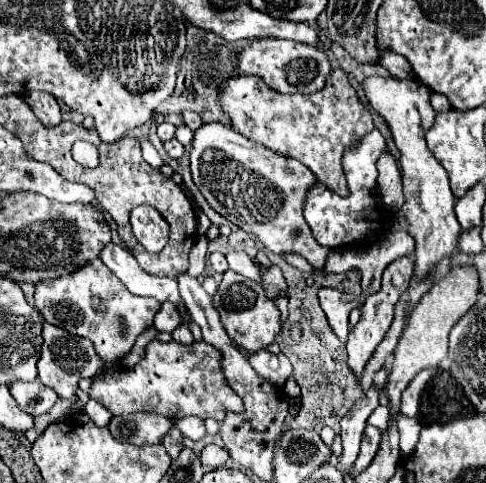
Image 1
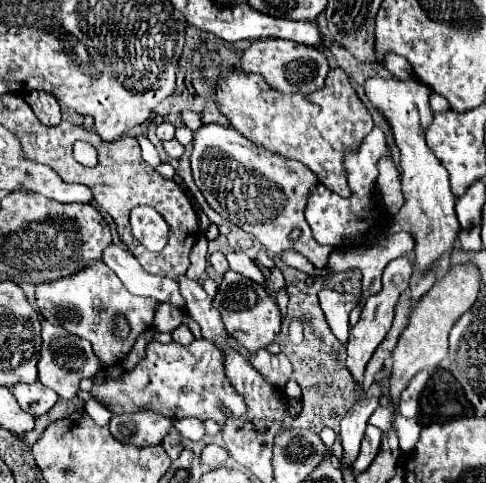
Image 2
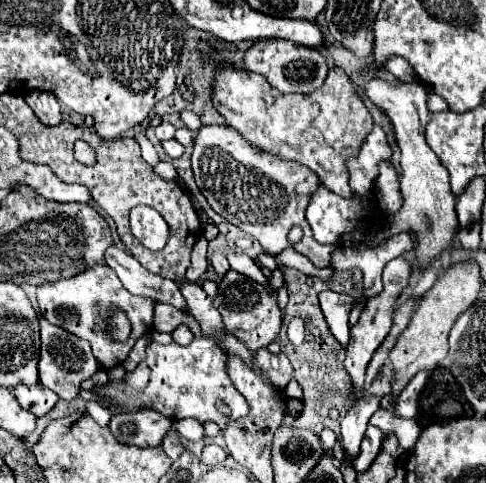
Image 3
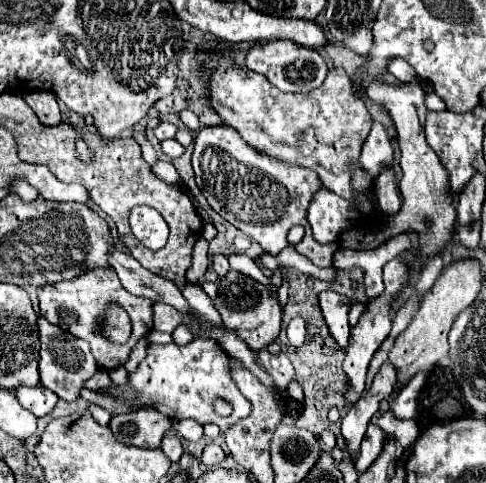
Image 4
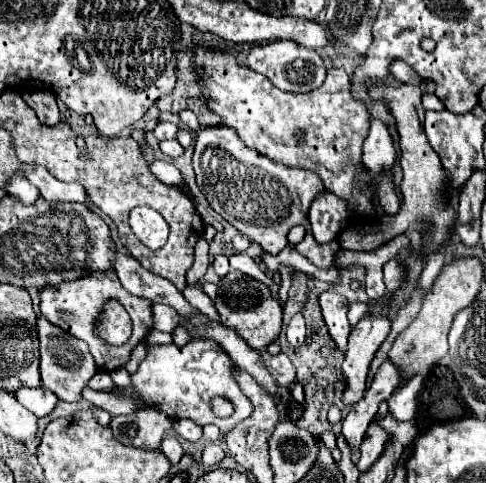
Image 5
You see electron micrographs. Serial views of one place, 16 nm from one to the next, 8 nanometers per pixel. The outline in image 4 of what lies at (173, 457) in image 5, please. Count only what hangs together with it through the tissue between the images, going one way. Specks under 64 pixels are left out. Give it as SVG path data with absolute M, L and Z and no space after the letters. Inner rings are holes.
M168 434L166 438L163 438L160 448L164 450L164 454L166 454L172 462L180 460L180 456L184 454L184 448L182 448L180 440L178 440L176 436L172 436L172 434Z

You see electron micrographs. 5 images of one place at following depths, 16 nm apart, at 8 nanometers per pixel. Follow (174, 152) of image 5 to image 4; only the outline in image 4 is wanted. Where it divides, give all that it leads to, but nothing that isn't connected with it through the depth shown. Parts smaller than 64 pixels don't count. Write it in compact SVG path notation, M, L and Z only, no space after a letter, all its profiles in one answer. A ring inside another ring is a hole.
M164 140L164 142L160 142L160 146L162 146L162 152L168 154L170 158L178 158L184 154L184 148L176 140Z

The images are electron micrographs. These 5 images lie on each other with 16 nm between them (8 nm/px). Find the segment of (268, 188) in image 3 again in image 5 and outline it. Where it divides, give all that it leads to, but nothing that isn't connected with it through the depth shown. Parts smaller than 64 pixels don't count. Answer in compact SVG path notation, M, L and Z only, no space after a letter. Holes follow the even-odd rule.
M212 126L198 132L192 164L196 172L196 184L212 210L250 240L260 244L266 254L278 256L286 246L290 246L290 228L302 224L306 228L306 238L296 244L294 250L298 250L318 268L336 266L336 252L340 252L338 238L330 244L318 244L308 224L308 208L312 200L324 192L324 184L314 172L272 162L270 158L244 146L238 134L228 126Z

